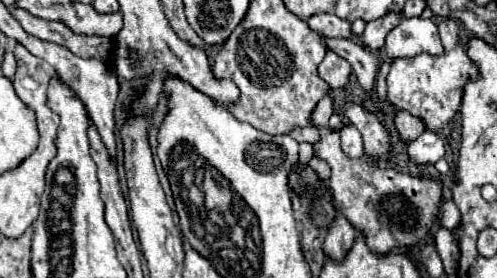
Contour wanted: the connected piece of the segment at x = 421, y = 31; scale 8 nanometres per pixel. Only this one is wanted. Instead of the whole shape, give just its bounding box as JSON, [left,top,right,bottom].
[385,17,443,59]

